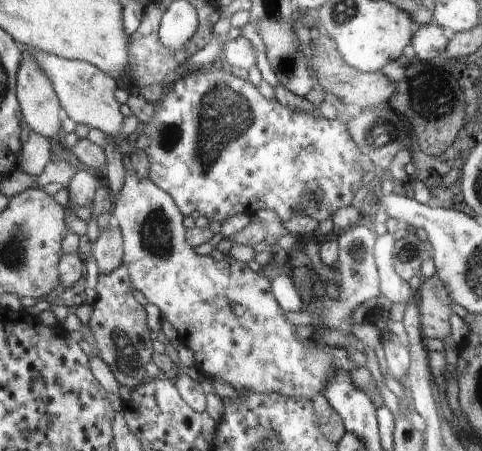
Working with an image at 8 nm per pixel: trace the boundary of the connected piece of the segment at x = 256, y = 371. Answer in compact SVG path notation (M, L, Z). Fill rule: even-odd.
M130 155L122 158L125 165L125 181L114 199L113 222L121 229L123 241L123 265L129 273L133 288L147 299L147 303L159 309L163 319L177 331L178 341L194 351L193 372L198 377L223 379L235 391L248 393L281 393L283 397L311 399L321 393L332 371L350 372L357 366L346 354L346 349L312 351L307 342L297 341L296 327L287 323L283 308L271 292L271 282L261 271L254 271L244 262L227 256L221 261L211 256L201 256L188 242L185 243L184 214L169 193L155 185L149 178L141 179L131 169Z

